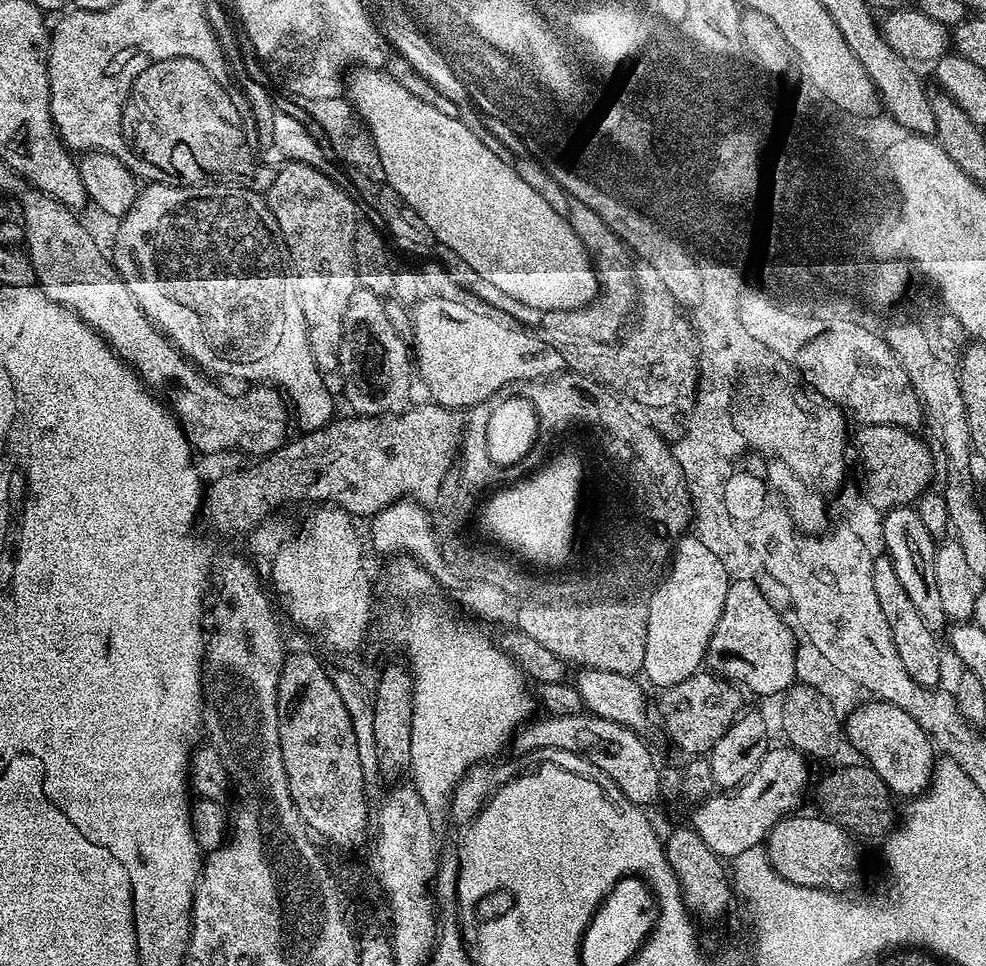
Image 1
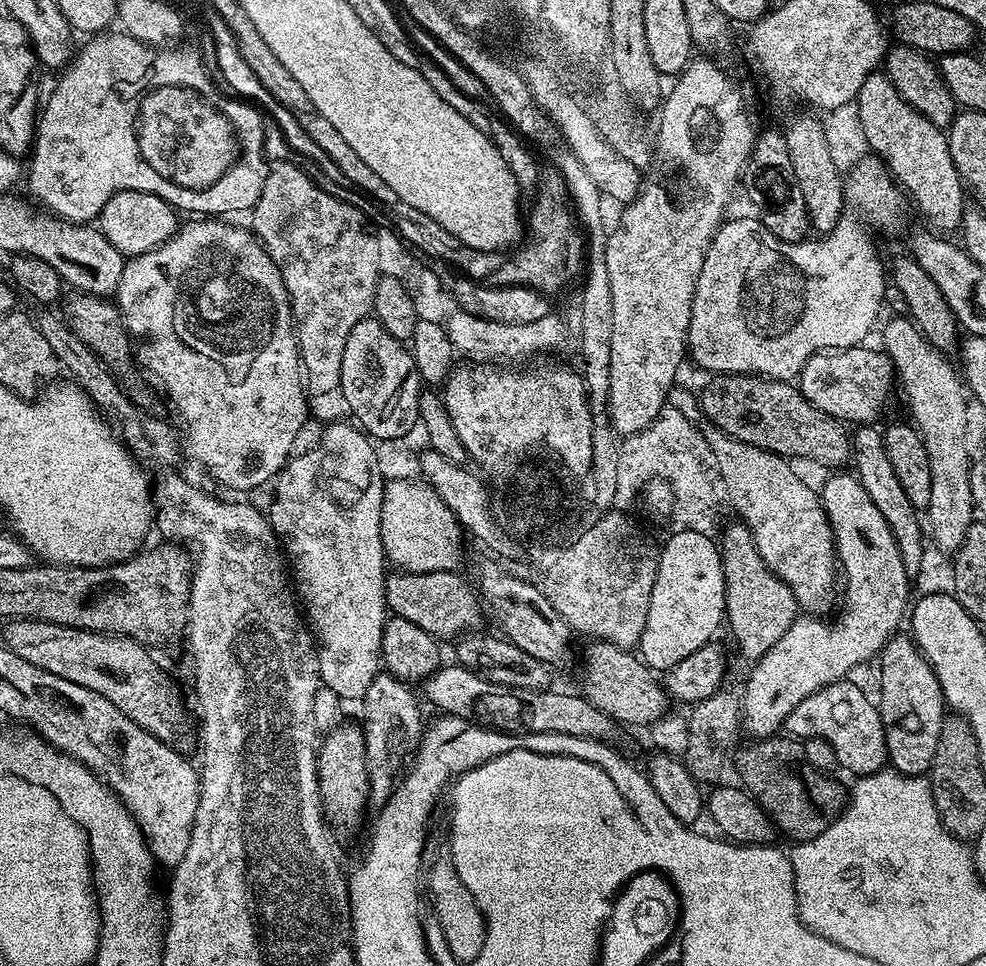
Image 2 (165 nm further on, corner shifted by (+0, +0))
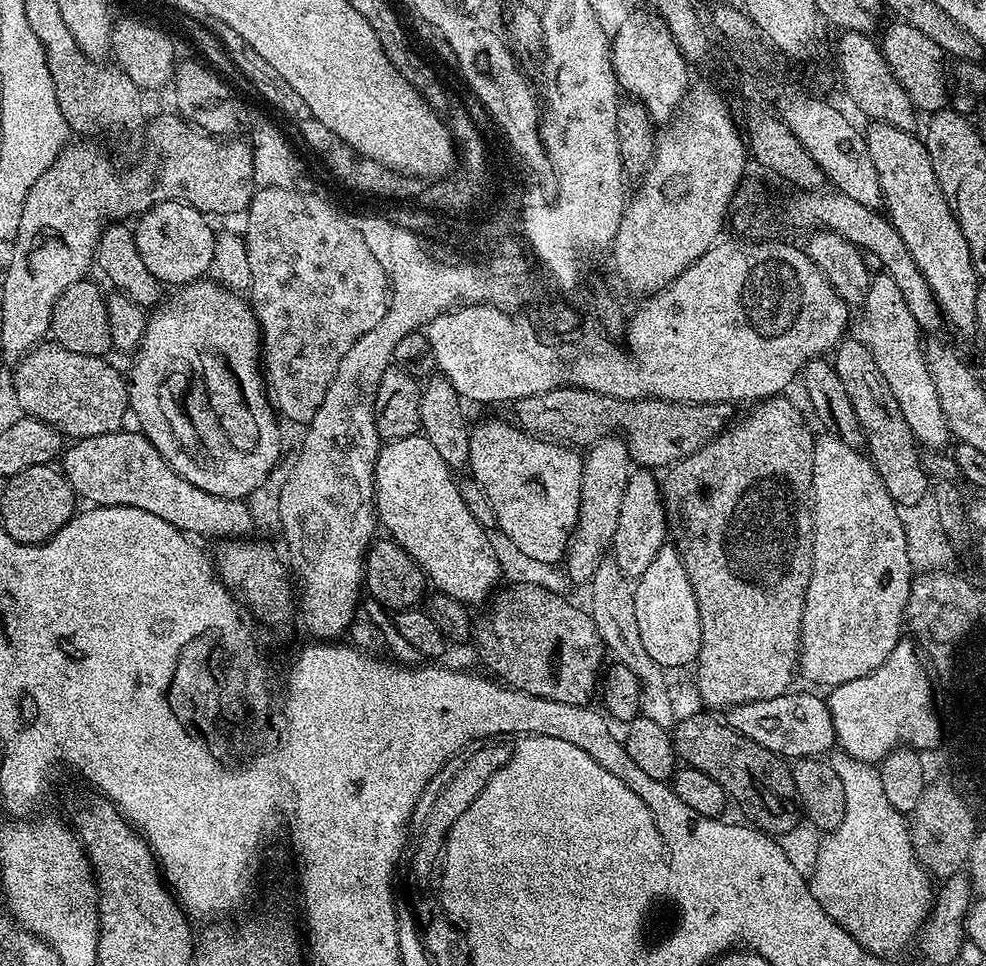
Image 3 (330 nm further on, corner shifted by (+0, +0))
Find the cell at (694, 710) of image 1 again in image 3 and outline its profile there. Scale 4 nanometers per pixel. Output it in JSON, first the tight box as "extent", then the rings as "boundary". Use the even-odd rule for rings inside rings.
{"extent":[474,584,606,704],"boundary":[[[512,584],[509,588],[503,588],[491,597],[492,612],[478,620],[474,628],[476,648],[480,651],[481,662],[489,668],[487,671],[499,683],[517,688],[528,696],[537,696],[550,702],[588,704],[588,695],[597,691],[598,677],[606,657],[605,644],[589,613],[540,584]]]}

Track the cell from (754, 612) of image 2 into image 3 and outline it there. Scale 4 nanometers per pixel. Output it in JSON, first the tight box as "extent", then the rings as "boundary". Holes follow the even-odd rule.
{"extent":[662,395,814,710],"boundary":[[[787,395],[769,396],[763,402],[756,402],[740,421],[729,423],[706,446],[684,460],[677,460],[667,469],[668,477],[662,480],[667,531],[671,543],[682,558],[686,578],[694,590],[700,615],[700,653],[694,661],[694,685],[700,692],[703,707],[708,710],[727,710],[746,702],[762,702],[766,698],[778,698],[793,687],[792,675],[798,672],[800,655],[800,623],[806,590],[812,573],[812,445],[814,435],[808,429],[804,416],[787,400]]]}

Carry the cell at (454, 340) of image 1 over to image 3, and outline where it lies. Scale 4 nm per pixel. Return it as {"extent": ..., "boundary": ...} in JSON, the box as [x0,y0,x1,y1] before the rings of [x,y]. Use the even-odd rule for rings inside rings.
{"extent":[467,420,584,564],"boundary":[[[484,420],[480,425],[473,427],[468,433],[470,438],[470,458],[467,467],[472,468],[470,472],[471,479],[477,480],[482,486],[482,490],[486,490],[486,498],[490,498],[490,506],[494,506],[494,514],[496,515],[496,528],[504,531],[504,536],[525,556],[528,560],[533,560],[536,564],[556,564],[565,559],[568,551],[569,543],[572,539],[572,533],[576,531],[576,523],[578,522],[578,502],[580,501],[580,487],[582,486],[582,466],[584,465],[581,453],[575,447],[559,443],[547,438],[531,435],[524,431],[523,428],[515,423],[507,424],[504,420]]]}

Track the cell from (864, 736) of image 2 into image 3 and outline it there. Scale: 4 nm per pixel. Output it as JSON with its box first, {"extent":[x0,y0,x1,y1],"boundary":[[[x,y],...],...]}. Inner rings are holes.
{"extent":[726,690,837,757],"boundary":[[[789,690],[778,698],[766,698],[762,702],[746,702],[727,709],[726,723],[734,730],[738,730],[738,734],[750,738],[750,742],[766,746],[766,750],[770,750],[776,756],[823,757],[837,747],[836,731],[828,713],[827,699],[823,695],[815,696],[812,692],[796,691]]]}

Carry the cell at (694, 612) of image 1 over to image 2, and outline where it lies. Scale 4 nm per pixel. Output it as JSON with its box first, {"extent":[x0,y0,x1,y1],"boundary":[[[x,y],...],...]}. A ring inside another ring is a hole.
{"extent":[638,531,725,674],"boundary":[[[691,531],[669,537],[660,549],[649,616],[638,643],[640,659],[663,674],[709,643],[725,620],[724,567],[717,541],[712,536]]]}

